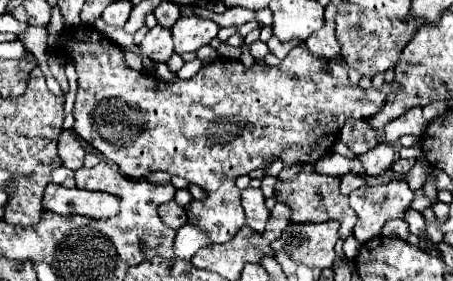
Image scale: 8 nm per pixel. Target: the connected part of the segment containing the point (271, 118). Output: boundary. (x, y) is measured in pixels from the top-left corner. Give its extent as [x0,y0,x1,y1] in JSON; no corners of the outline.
[54,24,398,244]

